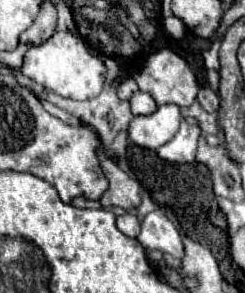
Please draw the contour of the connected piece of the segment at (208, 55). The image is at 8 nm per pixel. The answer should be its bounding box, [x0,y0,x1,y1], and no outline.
[204,40,220,68]

